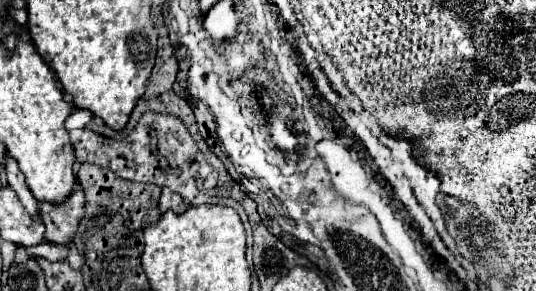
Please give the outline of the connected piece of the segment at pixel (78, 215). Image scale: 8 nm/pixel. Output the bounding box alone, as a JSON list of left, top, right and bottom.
[40,188,84,246]

